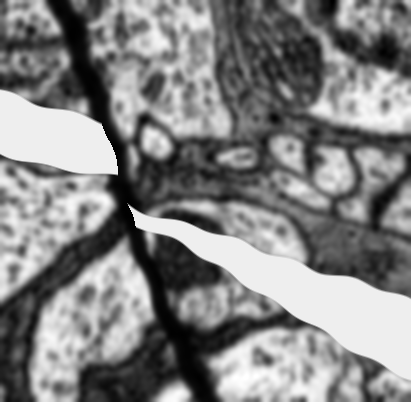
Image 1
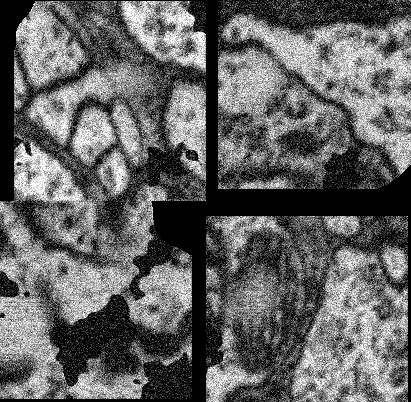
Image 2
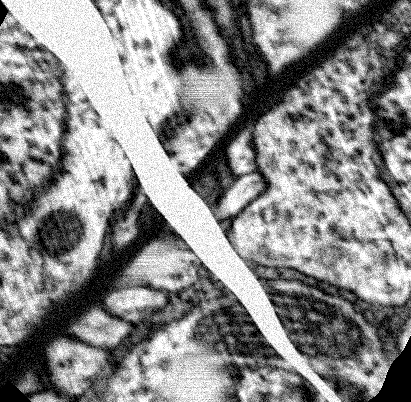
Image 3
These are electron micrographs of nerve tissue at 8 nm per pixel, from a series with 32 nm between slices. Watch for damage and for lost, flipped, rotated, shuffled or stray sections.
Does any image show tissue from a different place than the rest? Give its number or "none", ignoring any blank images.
none

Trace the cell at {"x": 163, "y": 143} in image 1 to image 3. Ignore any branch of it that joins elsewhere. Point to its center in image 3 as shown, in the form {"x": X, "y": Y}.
{"x": 238, "y": 194}

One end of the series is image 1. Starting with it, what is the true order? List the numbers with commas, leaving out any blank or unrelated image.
1, 2, 3

